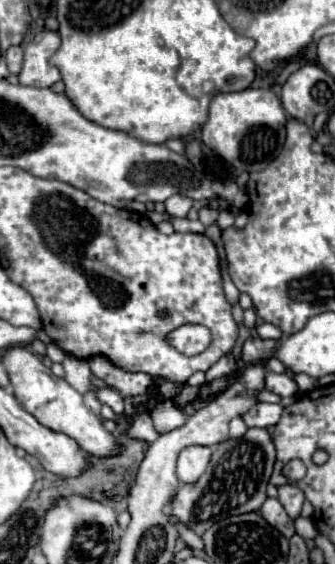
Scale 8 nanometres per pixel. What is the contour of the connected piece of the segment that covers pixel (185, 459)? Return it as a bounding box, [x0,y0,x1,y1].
[177,447,211,483]

